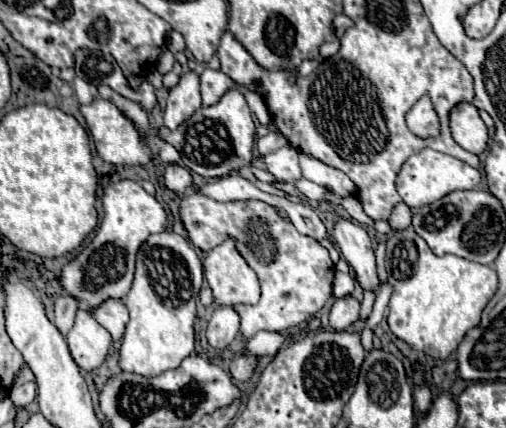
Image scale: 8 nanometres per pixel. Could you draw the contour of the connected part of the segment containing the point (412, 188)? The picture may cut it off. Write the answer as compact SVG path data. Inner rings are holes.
M425 148L403 164L403 168L397 176L397 192L409 208L421 208L421 206L433 204L435 200L441 200L443 196L447 196L453 190L473 190L479 184L479 180L481 180L481 174L477 168L473 168L449 154Z

